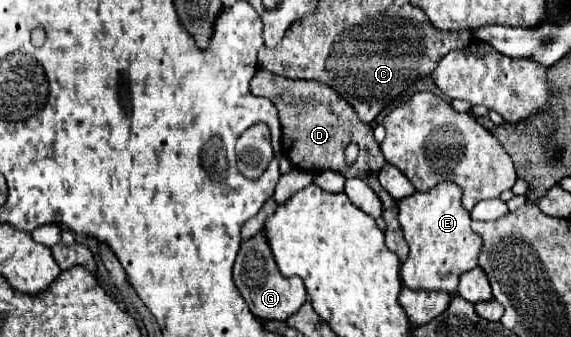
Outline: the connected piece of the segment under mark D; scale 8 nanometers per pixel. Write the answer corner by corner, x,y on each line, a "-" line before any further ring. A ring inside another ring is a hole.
259,69
255,73
255,77
251,79
251,93
271,99
273,105
277,107
277,111
281,115
281,127
283,127
283,153
297,169
311,171
311,173
323,173
323,171
331,169
331,171
341,173
347,179
359,177
379,195
381,205
383,205
383,219
387,223
385,245
393,253
397,253
397,257
403,263
409,255
409,245
405,243
405,237
397,223
397,203
395,201
401,201
403,197
413,195
415,187
397,167
391,167
389,163
385,165
379,143
373,139
373,127
363,125
361,119
357,117
355,109
351,107
351,103
347,103
341,95
337,95
335,89
331,89
323,83
287,79
287,77
279,77
269,71
-
349,143
359,145
359,157
353,165
347,165
347,161
345,161
345,147
-
377,175
379,175
379,181
377,181

